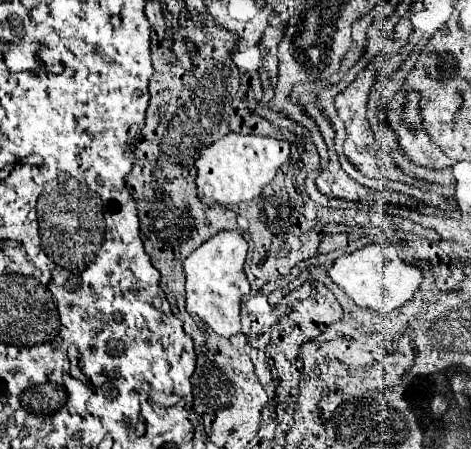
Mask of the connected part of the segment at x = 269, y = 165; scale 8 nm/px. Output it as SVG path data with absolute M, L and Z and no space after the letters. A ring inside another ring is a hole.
M228 132L218 142L200 150L200 156L194 164L198 168L196 176L198 196L206 204L218 202L222 206L248 202L260 196L262 188L276 176L278 168L290 160L290 148L292 144L288 140Z

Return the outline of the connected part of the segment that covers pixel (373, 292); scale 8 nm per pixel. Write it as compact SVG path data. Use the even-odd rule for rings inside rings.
M370 244L360 252L346 254L334 262L334 266L328 270L328 276L332 282L336 282L358 306L372 308L382 314L392 312L400 306L404 306L418 286L424 280L422 268L404 262L394 248L388 248L386 244ZM364 258L364 260L362 260Z

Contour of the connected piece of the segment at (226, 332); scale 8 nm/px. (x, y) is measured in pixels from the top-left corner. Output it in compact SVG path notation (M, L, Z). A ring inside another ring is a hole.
M224 230L204 242L183 262L186 274L186 310L202 318L216 334L230 338L240 332L240 300L250 292L250 284L242 270L248 242L240 232Z

